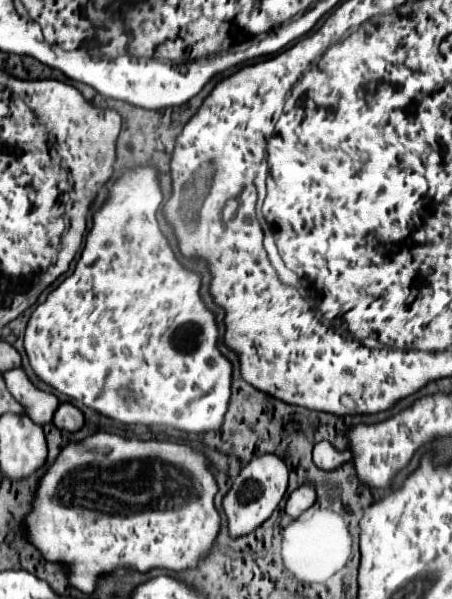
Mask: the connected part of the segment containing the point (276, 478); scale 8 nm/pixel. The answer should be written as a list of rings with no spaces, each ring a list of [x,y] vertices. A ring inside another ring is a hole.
[[[271,453],[255,457],[251,463],[247,463],[239,471],[239,475],[233,479],[231,489],[223,497],[223,511],[227,515],[229,535],[233,539],[253,533],[257,527],[261,527],[271,517],[271,513],[275,511],[275,507],[279,505],[279,501],[283,499],[287,491],[287,475],[289,471],[285,463],[277,455],[271,455]]]

